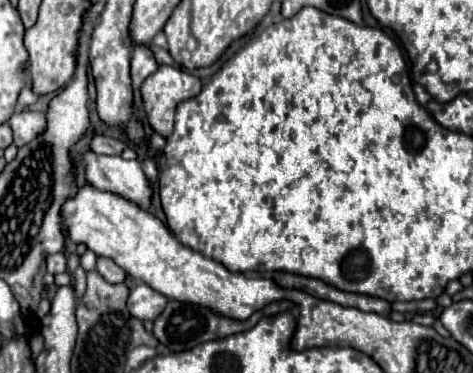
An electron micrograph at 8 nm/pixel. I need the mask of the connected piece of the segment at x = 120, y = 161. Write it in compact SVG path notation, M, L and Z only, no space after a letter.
M86 150L82 158L86 164L86 180L92 186L116 192L140 206L150 202L152 190L138 160L94 154L92 150Z

